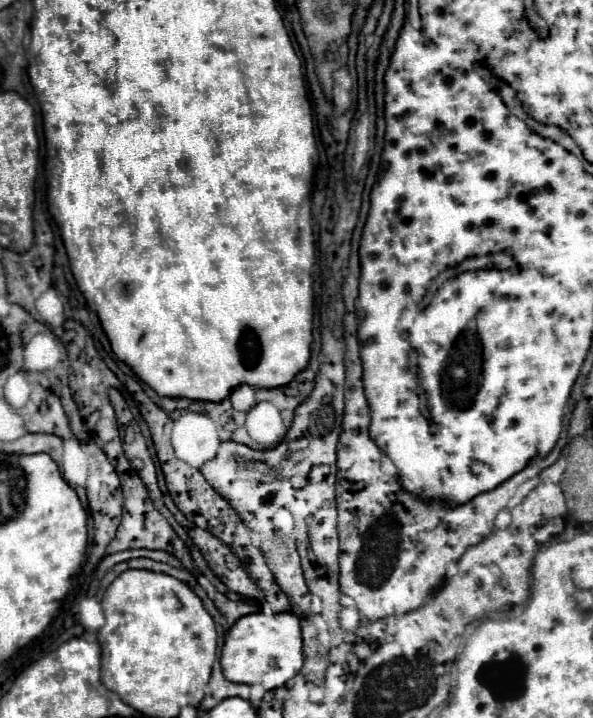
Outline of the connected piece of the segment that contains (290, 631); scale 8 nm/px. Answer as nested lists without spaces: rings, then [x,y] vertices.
[[[282,612],[282,614],[248,614],[242,616],[226,634],[226,642],[222,648],[222,672],[230,682],[244,682],[244,684],[262,684],[266,690],[274,690],[284,686],[292,676],[298,674],[302,668],[302,638],[300,638],[300,624],[296,614]]]

